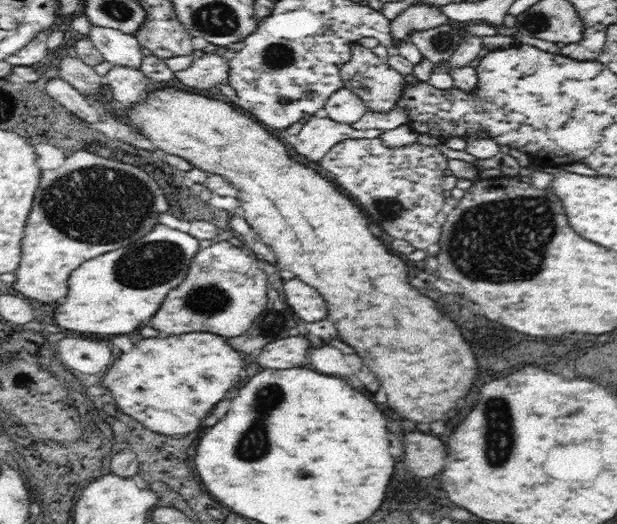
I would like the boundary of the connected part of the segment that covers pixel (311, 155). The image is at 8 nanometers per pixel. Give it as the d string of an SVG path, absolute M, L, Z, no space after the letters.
M310 116L304 120L304 128L296 136L294 150L298 152L298 156L308 158L310 162L320 162L326 156L326 152L330 152L342 140L348 138L372 140L372 138L380 138L382 134L384 130L354 130L354 126L336 124L330 118Z

